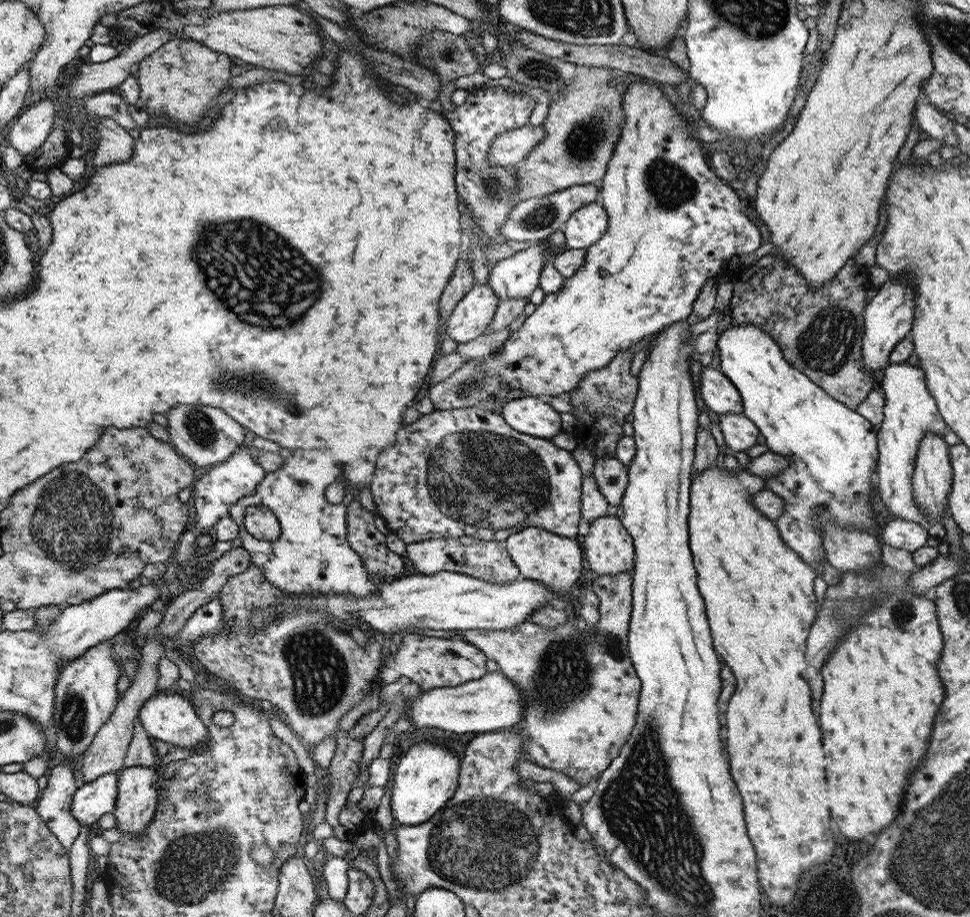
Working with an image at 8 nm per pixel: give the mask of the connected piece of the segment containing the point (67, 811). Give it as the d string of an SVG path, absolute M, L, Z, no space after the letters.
M68 759L50 770L49 784L42 790L36 812L59 839L64 850L70 850L80 834L81 825L72 817L72 800L79 790L74 771L79 759Z

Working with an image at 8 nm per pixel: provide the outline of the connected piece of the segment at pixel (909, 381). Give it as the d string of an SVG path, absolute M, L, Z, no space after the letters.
M907 361L888 364L882 370L883 422L877 431L877 472L876 486L886 506L889 518L917 522L928 527L930 523L914 500L912 494L913 472L920 441L927 432L946 433L947 426L940 415L935 398L928 390L924 371L920 365L914 366Z

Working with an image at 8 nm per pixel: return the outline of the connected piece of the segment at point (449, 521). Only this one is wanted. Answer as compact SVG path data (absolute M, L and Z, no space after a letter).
M480 406L450 410L435 409L428 415L422 415L418 422L400 430L394 445L386 447L380 452L376 466L375 478L369 482L369 488L376 503L375 510L385 521L388 530L396 534L405 544L432 539L449 539L451 536L478 537L504 543L508 536L529 526L544 527L544 530L552 531L554 534L569 539L576 539L578 536L578 526L580 526L583 515L583 512L580 512L580 484L583 482L582 472L580 472L576 460L572 458L572 454L566 452L565 449L556 448L551 439L536 438L534 435L522 434L520 431L514 430L501 414L495 414Z

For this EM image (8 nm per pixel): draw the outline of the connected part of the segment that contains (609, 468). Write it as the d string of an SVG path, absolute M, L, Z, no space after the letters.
M615 456L595 458L592 475L612 509L622 502L629 481L628 469Z

